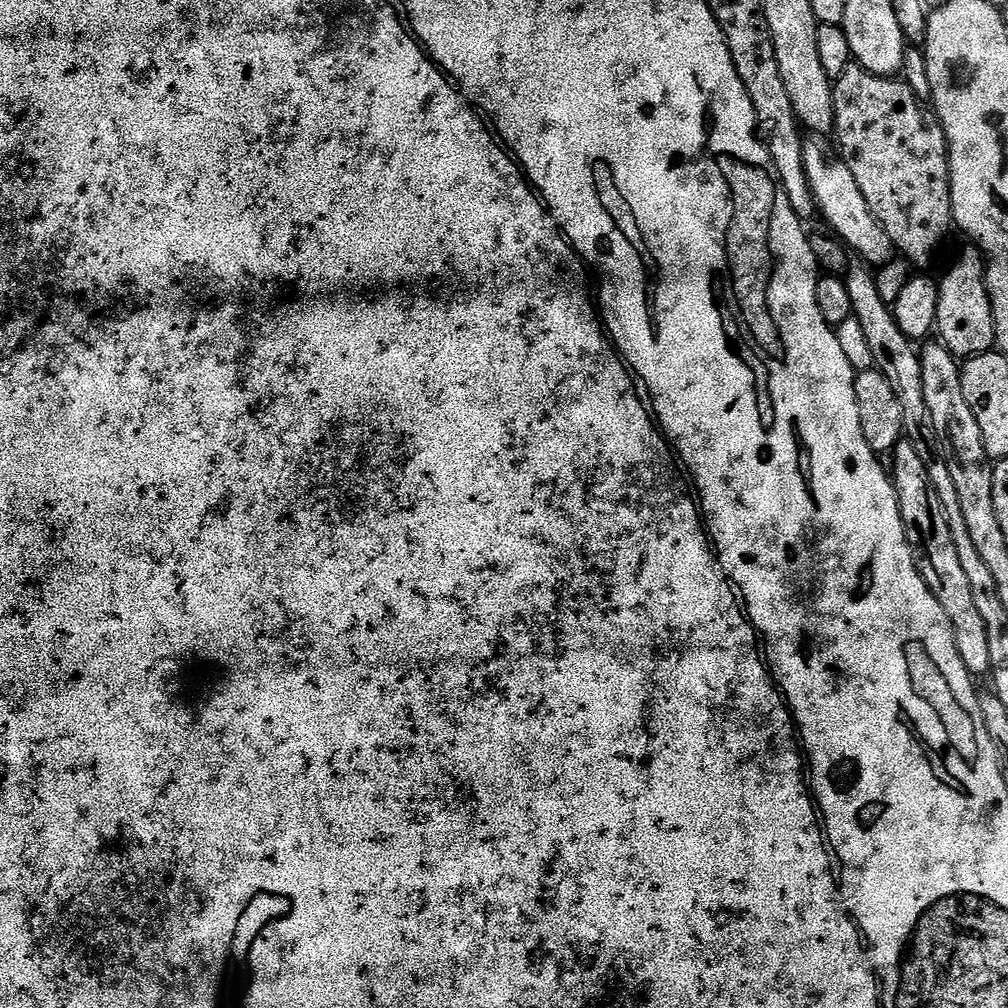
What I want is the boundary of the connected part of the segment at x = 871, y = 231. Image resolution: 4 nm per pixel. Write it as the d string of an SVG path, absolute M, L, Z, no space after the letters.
M820 144L804 145L804 165L806 166L806 182L816 199L819 215L833 228L831 231L842 241L845 248L856 252L861 261L869 266L884 266L893 259L894 245L886 230L874 218L870 206L866 206L866 198L862 198L862 190L858 190L858 182L854 182L854 174L839 159L828 157L828 152Z

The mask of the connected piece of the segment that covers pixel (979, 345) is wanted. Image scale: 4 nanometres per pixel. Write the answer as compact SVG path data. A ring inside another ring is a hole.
M968 246L968 249L966 249L965 252L957 258L956 265L954 265L953 268L945 274L944 277L939 277L938 283L940 285L940 297L938 298L938 314L936 315L935 331L938 333L938 336L940 332L941 337L939 336L939 339L942 341L944 347L947 348L948 351L957 358L981 356L983 352L993 351L993 349L997 347L996 323L994 322L994 318L992 317L992 303L990 302L990 298L988 297L988 285L986 283L986 260L985 257L982 255L980 249L975 246Z

